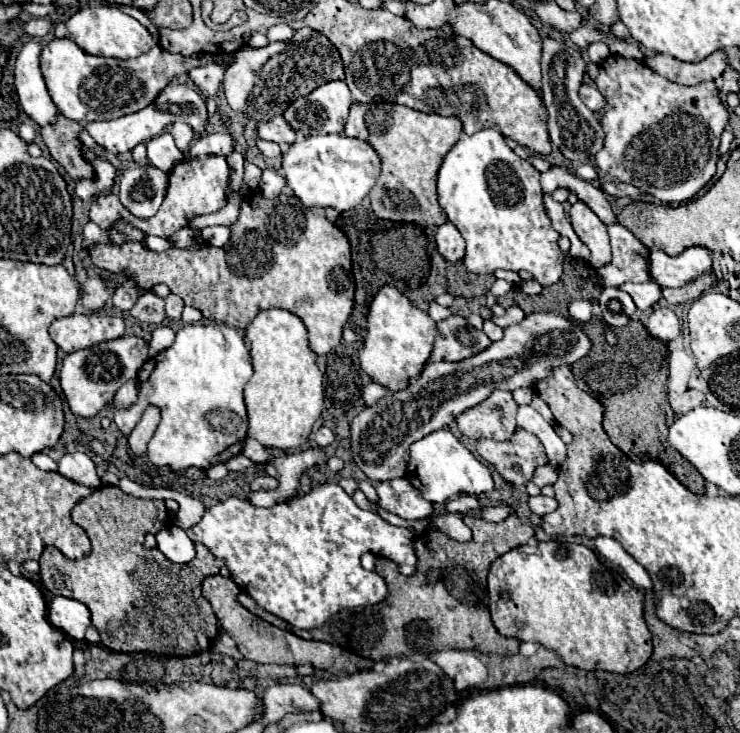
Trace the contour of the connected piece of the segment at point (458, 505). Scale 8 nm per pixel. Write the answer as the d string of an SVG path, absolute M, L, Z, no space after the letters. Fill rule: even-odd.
M450 501L450 503L446 503L446 509L450 511L450 513L468 513L468 511L478 511L480 509L480 505L478 505L478 501Z

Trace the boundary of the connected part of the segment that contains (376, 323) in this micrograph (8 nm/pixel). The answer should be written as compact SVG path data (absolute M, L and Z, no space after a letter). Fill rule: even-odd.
M382 287L368 311L366 317L366 337L364 345L358 351L360 357L360 367L362 371L374 381L380 383L382 387L388 389L388 393L396 393L414 381L434 347L434 337L436 337L436 321L414 307L406 295L402 295L396 287Z

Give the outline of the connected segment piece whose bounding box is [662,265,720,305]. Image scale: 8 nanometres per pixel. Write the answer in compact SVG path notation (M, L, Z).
M716 265L710 273L698 277L696 281L684 285L684 287L678 287L678 289L662 289L662 297L672 303L672 305L682 305L682 303L690 303L694 299L698 299L704 291L708 291L714 283L714 275L720 275L720 267Z

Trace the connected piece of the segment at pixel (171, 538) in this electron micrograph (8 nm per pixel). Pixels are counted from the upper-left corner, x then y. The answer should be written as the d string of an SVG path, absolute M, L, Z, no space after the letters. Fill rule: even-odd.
M174 525L164 527L156 535L156 543L158 543L156 547L174 563L190 563L194 559L194 555L196 555L194 543L190 541L190 537L182 529L178 529Z

